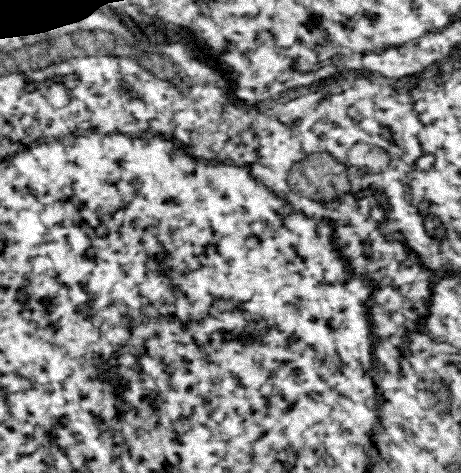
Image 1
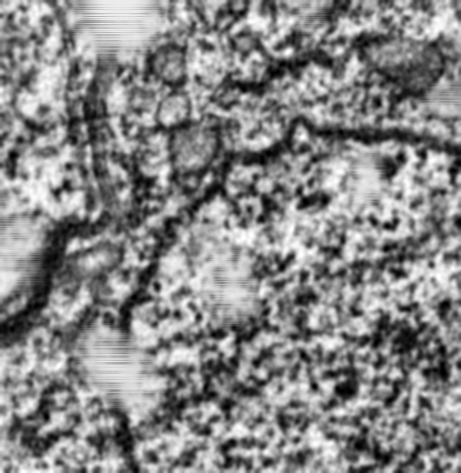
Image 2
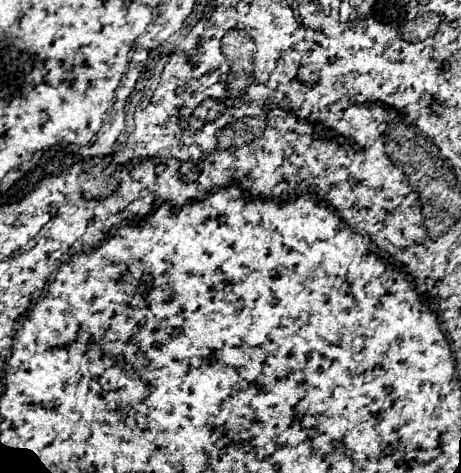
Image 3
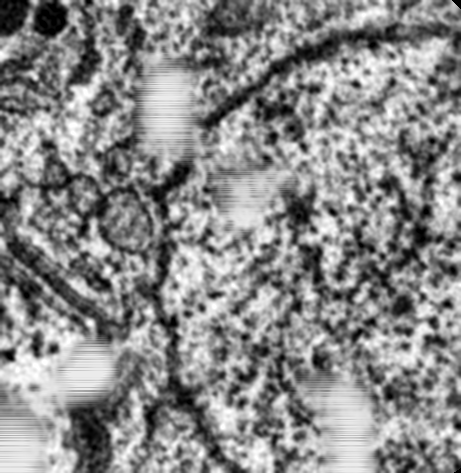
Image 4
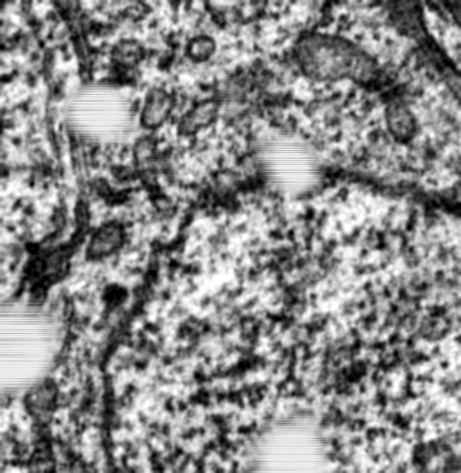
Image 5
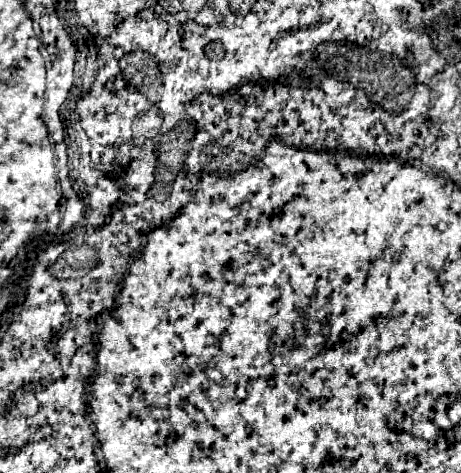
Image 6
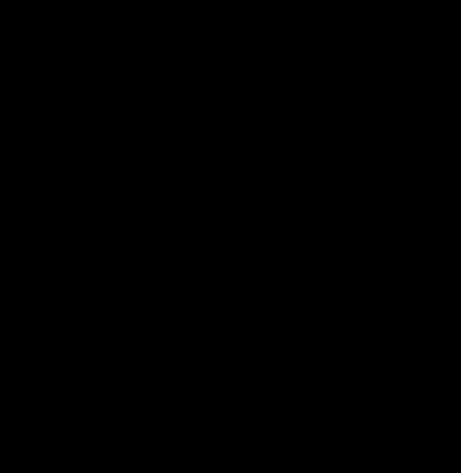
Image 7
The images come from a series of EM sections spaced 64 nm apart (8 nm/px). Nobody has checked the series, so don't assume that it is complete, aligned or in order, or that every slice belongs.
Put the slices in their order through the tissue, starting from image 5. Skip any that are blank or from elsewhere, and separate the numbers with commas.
5, 3, 6, 2, 4, 1

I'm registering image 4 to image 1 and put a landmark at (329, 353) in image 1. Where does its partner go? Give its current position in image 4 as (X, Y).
(266, 123)

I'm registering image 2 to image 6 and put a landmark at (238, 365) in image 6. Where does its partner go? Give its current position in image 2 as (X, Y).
(270, 356)

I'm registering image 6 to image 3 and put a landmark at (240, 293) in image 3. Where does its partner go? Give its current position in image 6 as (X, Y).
(267, 271)

